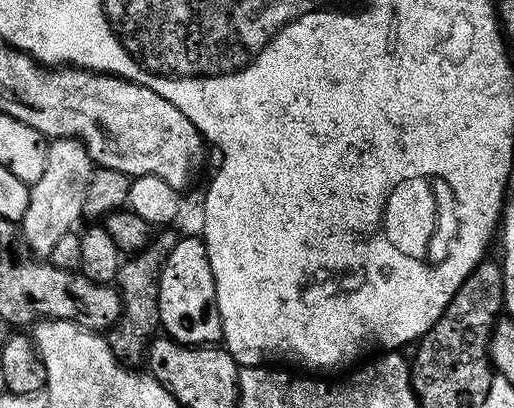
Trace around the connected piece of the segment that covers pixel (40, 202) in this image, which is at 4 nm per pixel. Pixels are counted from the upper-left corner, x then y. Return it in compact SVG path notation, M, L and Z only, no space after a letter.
M55 138L48 143L45 170L41 178L30 185L29 210L25 210L21 221L22 239L23 236L27 239L28 246L32 248L30 251L36 257L50 257L53 245L60 240L61 234L72 231L75 223L81 220L85 190L89 186L92 171L93 165L82 140Z

